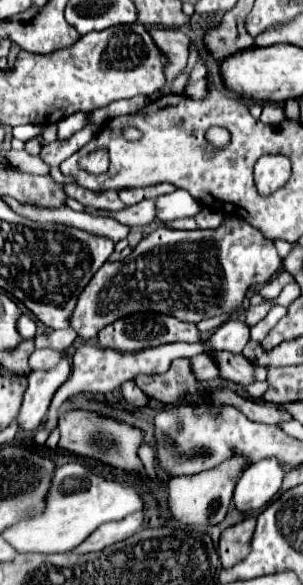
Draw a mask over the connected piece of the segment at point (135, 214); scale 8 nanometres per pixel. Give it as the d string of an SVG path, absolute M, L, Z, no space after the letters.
M147 199L147 201L141 201L133 207L127 207L119 213L103 213L103 211L97 211L93 207L87 207L85 209L87 213L93 213L93 215L109 215L113 219L119 219L121 223L125 225L149 225L157 219L157 213L155 213L155 201L153 199Z

